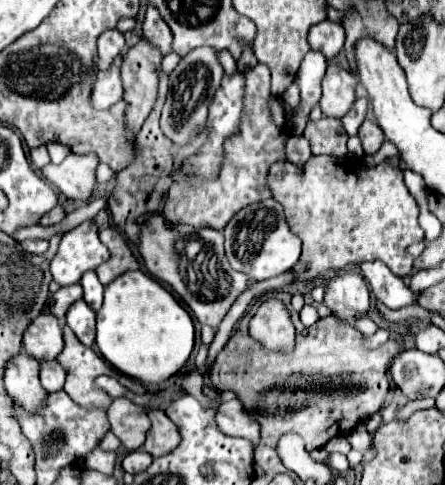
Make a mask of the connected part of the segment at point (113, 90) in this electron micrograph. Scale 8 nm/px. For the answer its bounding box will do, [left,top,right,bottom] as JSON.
[93,54,123,108]

